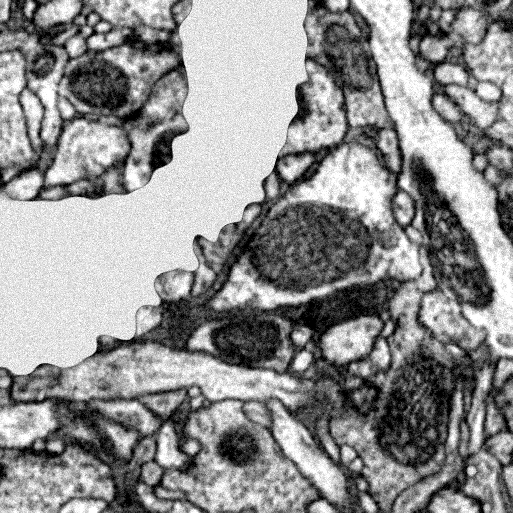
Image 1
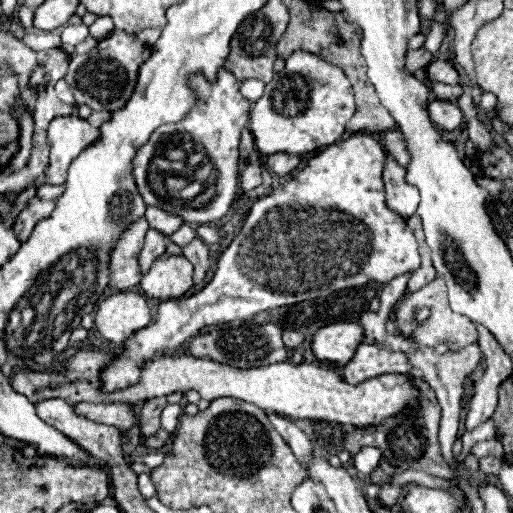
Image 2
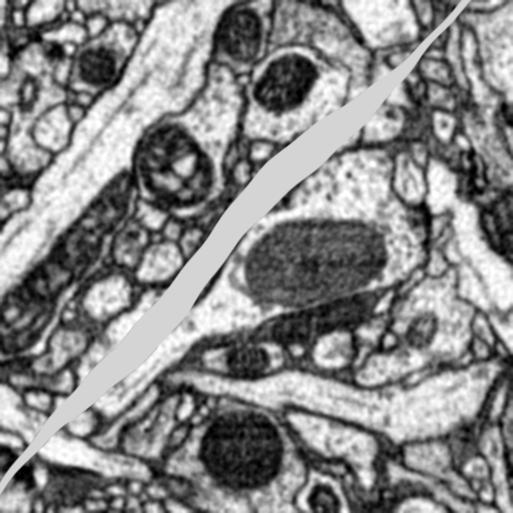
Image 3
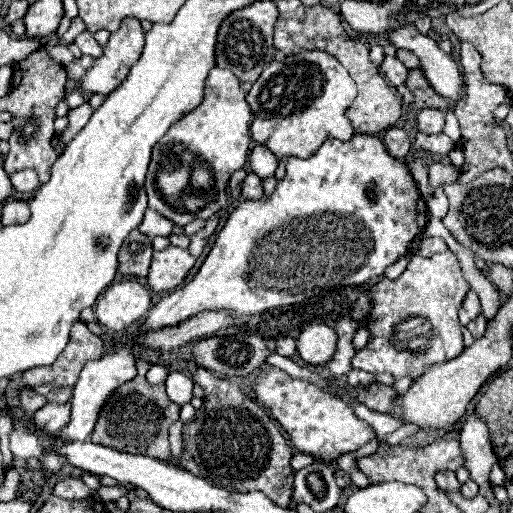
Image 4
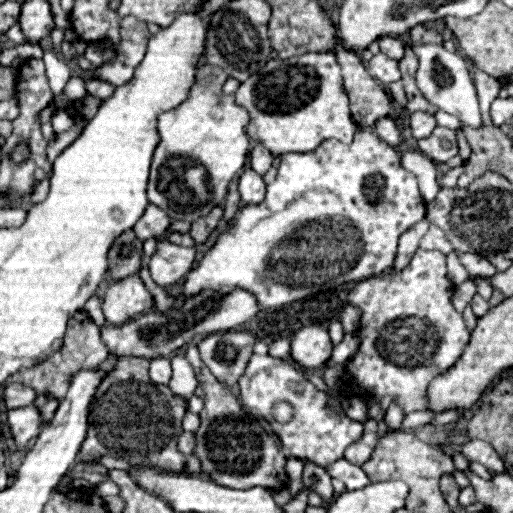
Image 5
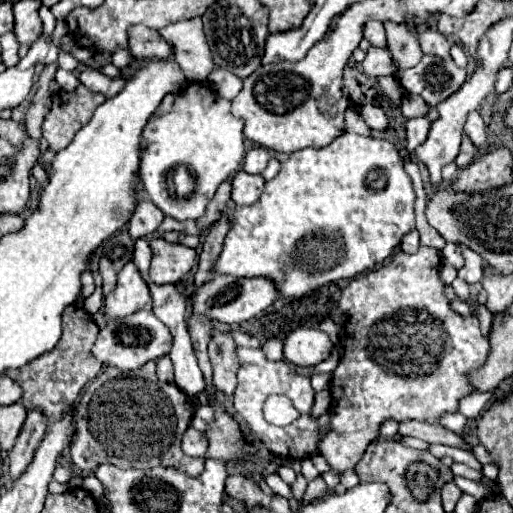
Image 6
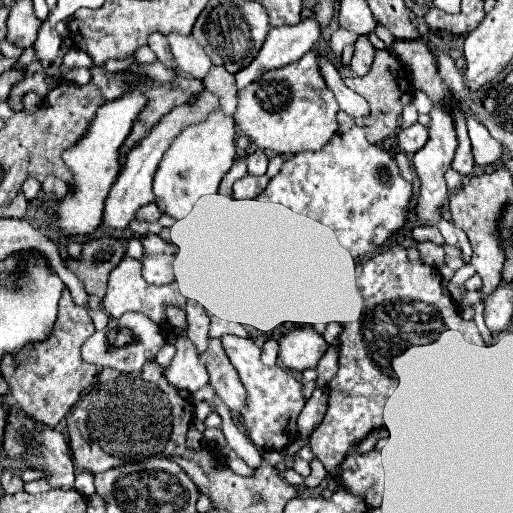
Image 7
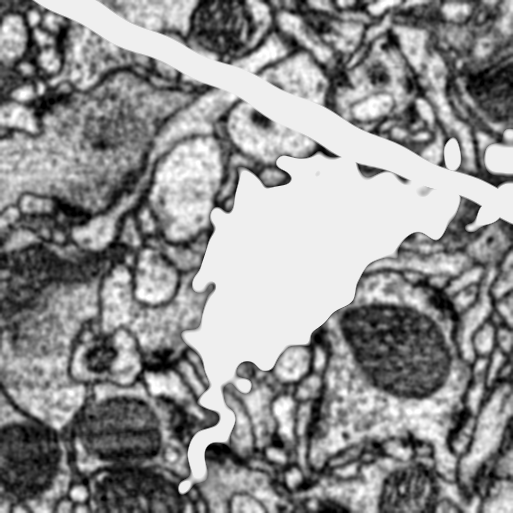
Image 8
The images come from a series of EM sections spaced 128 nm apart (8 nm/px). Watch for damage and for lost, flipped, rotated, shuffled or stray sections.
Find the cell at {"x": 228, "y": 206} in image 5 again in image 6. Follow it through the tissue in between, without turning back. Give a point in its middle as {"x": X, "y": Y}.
{"x": 212, "y": 246}

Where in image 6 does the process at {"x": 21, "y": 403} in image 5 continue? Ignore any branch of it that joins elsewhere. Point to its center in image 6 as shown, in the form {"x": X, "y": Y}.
{"x": 3, "y": 391}

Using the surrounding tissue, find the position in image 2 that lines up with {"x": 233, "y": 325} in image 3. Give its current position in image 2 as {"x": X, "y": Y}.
{"x": 224, "y": 316}

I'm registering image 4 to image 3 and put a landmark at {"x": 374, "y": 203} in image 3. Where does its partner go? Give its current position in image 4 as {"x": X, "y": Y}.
{"x": 361, "y": 190}

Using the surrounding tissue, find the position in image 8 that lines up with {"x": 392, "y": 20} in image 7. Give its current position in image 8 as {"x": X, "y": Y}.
{"x": 395, "y": 15}

